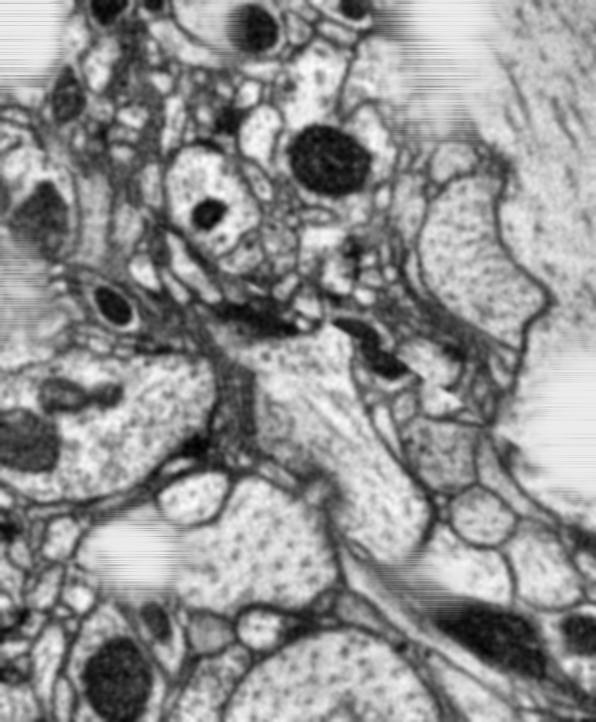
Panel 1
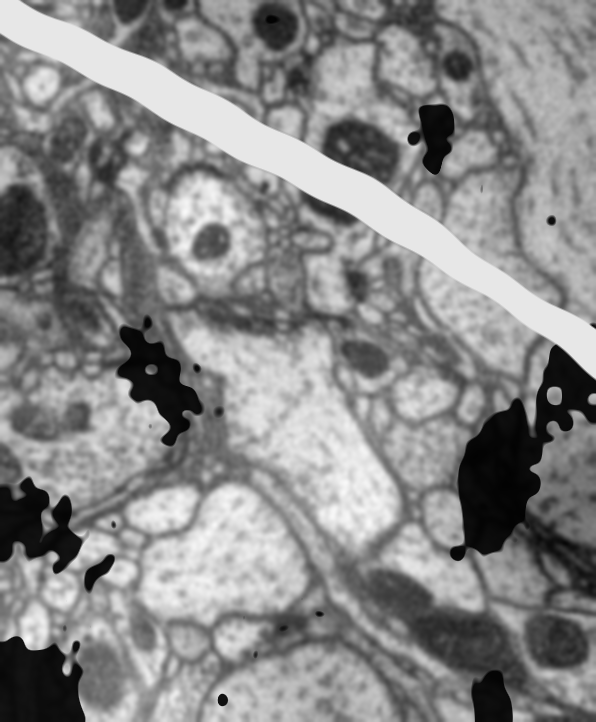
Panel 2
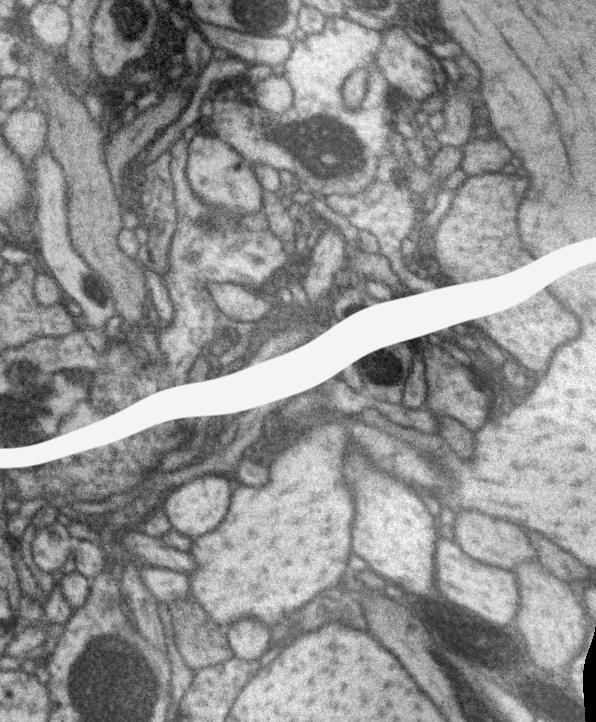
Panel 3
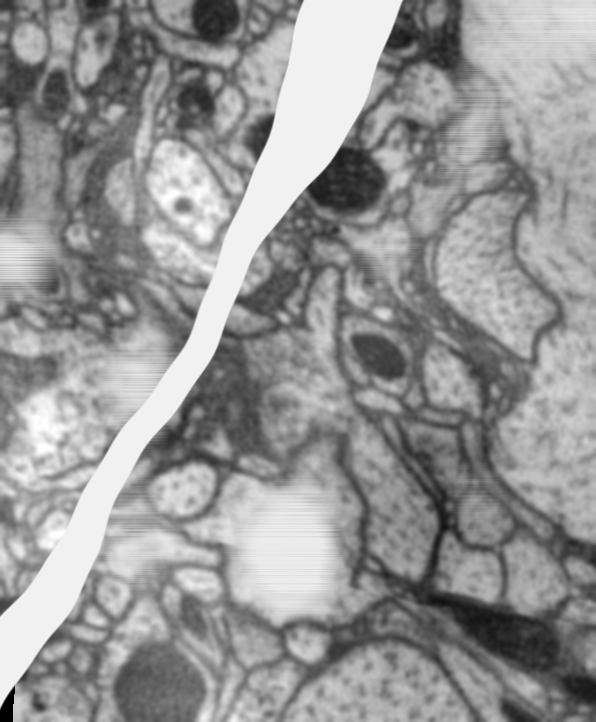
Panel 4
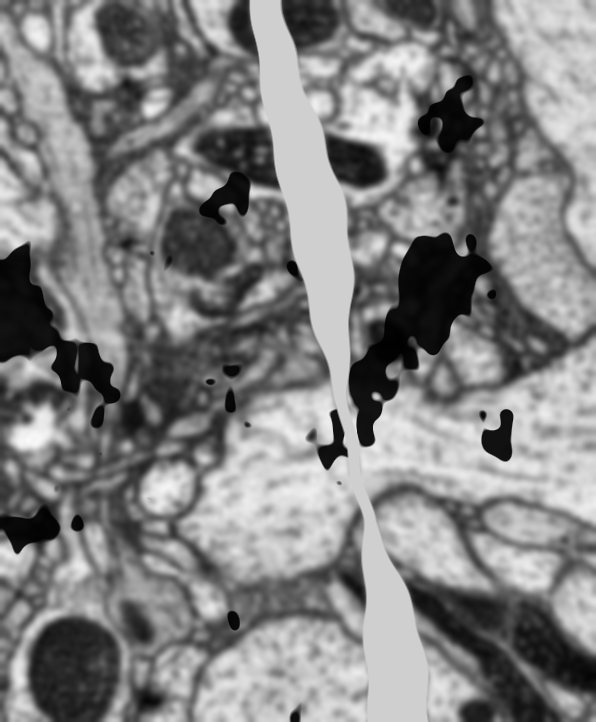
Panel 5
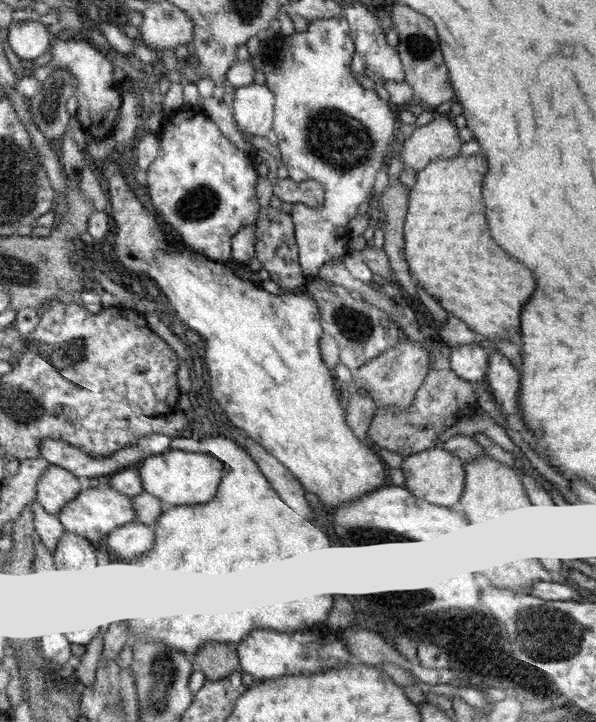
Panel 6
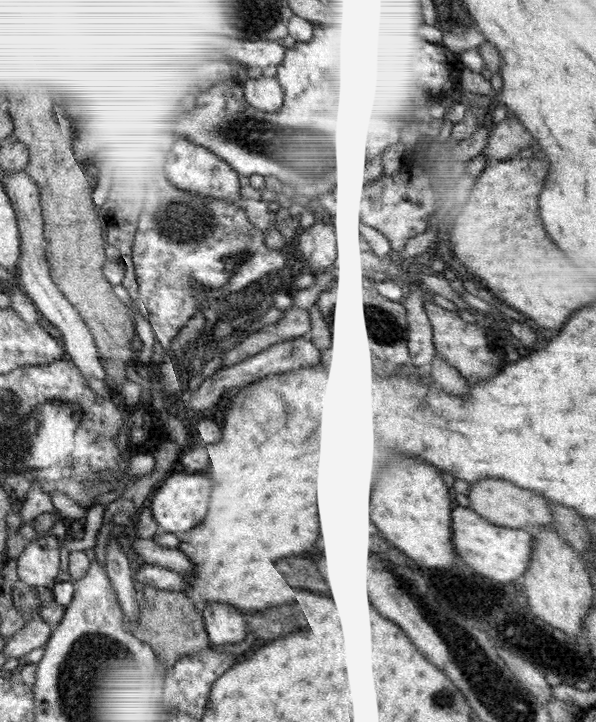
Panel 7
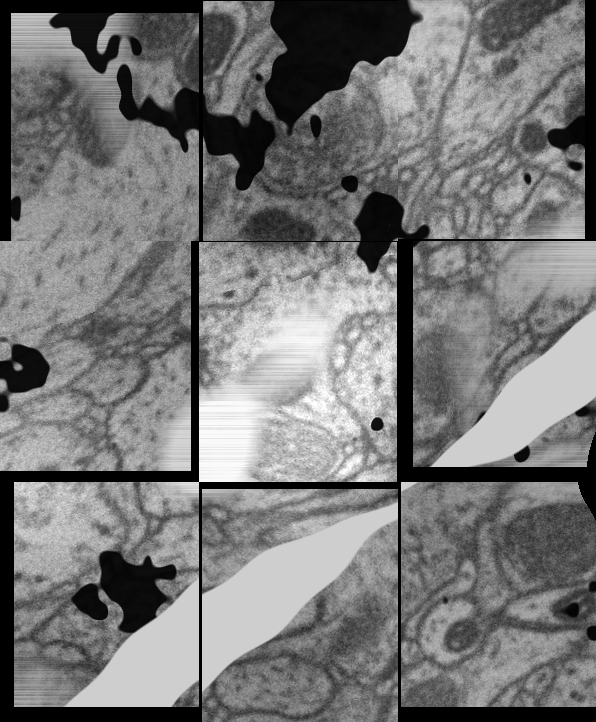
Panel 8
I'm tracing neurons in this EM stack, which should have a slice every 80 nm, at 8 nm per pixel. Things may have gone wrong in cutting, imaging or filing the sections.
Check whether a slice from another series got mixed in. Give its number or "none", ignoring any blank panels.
8

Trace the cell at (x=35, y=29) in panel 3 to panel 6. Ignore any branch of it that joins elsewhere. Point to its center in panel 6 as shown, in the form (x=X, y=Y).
(x=29, y=41)

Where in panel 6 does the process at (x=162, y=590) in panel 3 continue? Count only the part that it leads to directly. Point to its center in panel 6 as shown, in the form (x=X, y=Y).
(x=131, y=543)

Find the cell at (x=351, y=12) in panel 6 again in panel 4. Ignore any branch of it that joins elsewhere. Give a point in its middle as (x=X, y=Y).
(x=425, y=96)

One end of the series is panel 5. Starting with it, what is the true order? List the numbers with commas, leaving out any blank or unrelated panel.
5, 7, 3, 4, 1, 2, 6

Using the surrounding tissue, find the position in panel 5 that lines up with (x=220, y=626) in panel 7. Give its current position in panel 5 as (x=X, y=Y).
(x=209, y=610)

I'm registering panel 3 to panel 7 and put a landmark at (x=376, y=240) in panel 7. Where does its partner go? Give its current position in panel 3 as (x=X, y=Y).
(x=369, y=240)

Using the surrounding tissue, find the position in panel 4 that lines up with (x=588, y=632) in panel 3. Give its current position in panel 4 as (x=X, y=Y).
(x=572, y=606)

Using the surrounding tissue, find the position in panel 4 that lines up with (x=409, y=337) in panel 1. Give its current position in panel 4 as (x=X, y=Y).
(x=428, y=355)

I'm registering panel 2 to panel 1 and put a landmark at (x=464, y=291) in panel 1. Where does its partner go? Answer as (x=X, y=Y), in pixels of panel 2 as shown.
(x=471, y=313)

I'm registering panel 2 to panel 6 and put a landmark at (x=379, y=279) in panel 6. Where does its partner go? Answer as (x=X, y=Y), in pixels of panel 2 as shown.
(x=390, y=319)

